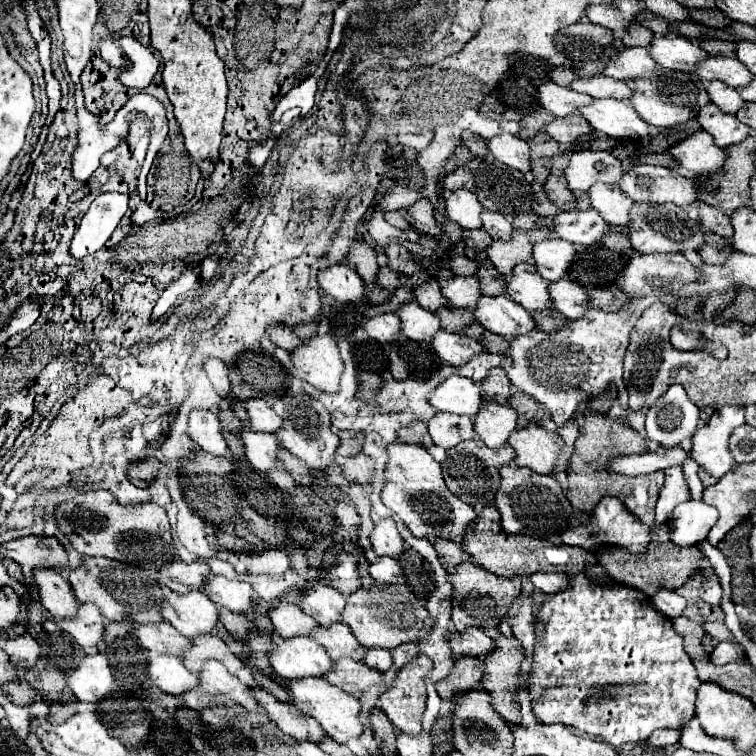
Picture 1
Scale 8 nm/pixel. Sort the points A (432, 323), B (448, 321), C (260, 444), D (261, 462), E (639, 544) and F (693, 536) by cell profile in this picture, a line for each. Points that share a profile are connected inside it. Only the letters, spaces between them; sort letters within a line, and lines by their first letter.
A
B
C D
E
F

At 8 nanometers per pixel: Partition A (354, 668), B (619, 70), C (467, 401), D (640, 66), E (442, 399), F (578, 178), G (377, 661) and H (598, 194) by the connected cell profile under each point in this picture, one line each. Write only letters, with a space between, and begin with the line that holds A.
A
B D
C E
F
G
H

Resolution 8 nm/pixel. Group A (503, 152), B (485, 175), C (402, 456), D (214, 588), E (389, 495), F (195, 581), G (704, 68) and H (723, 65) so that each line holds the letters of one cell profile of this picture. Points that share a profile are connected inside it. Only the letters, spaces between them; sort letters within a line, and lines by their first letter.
A
B
C E
D
F
G H

